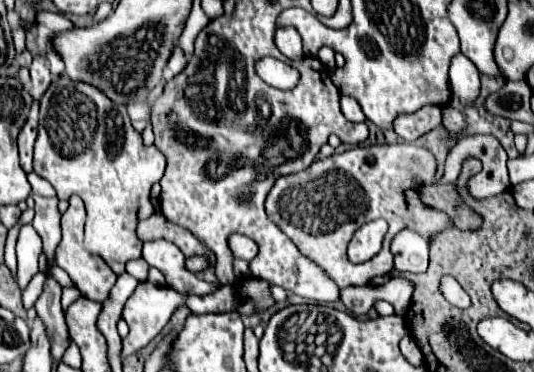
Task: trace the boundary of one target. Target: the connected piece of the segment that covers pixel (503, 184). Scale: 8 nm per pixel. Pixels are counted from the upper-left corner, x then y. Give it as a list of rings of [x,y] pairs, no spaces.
[[[465,136],[465,140],[461,138],[459,144],[449,152],[449,156],[453,156],[457,164],[463,160],[463,156],[475,156],[483,162],[483,170],[471,177],[467,183],[469,193],[474,198],[482,200],[511,188],[507,174],[507,152],[495,136]]]

